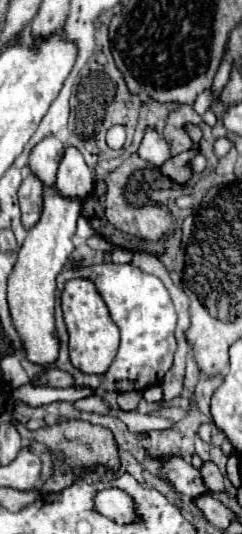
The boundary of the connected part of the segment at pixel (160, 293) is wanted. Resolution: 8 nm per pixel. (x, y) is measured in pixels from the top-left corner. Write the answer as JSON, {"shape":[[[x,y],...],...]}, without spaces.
{"shape":[[[103,262],[97,266],[89,266],[89,268],[65,268],[57,276],[57,296],[61,296],[65,282],[71,278],[89,278],[95,282],[99,294],[103,296],[105,304],[109,306],[113,322],[121,330],[121,344],[119,344],[115,360],[111,362],[109,370],[105,374],[79,372],[69,360],[69,348],[67,348],[69,336],[67,336],[67,328],[63,322],[63,314],[61,314],[61,304],[57,298],[55,320],[57,320],[57,336],[61,340],[61,352],[59,352],[57,362],[51,364],[49,368],[61,368],[61,370],[73,374],[77,386],[89,386],[93,390],[97,390],[97,388],[103,388],[107,392],[145,390],[153,384],[161,384],[165,372],[173,364],[173,354],[177,350],[177,342],[173,336],[175,324],[177,324],[177,314],[175,314],[173,302],[169,298],[167,288],[163,286],[163,282],[157,276],[151,276],[133,264]]]}

